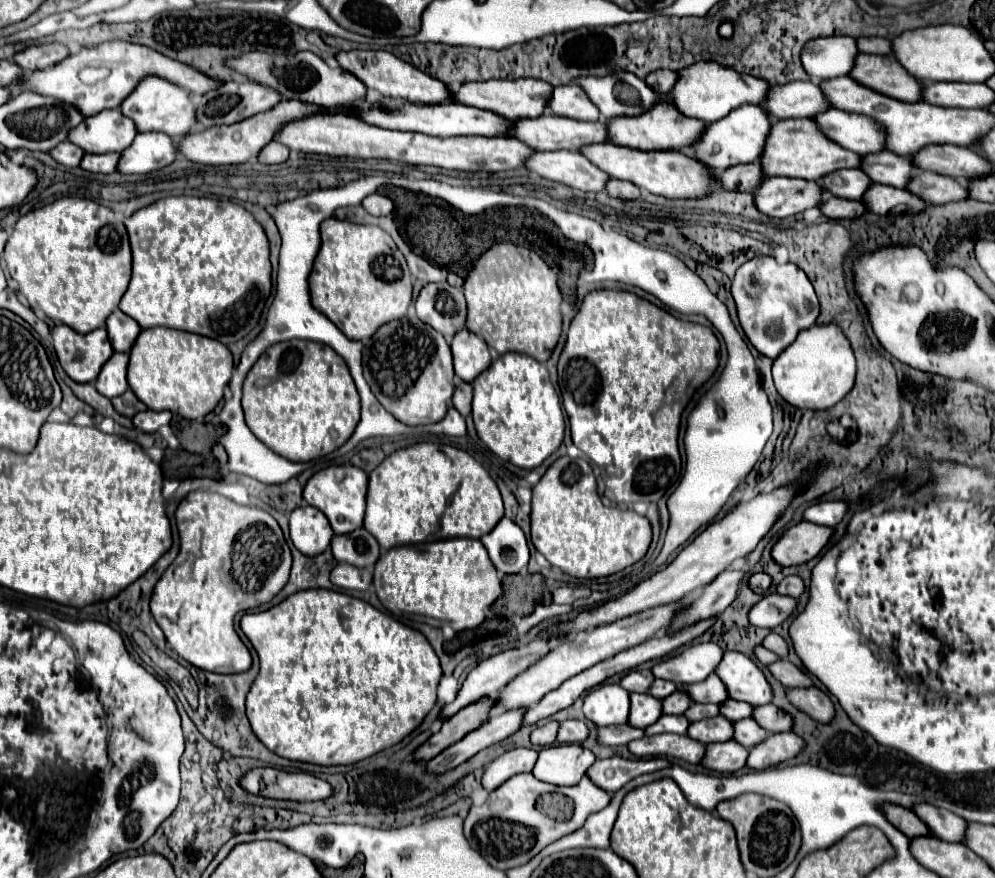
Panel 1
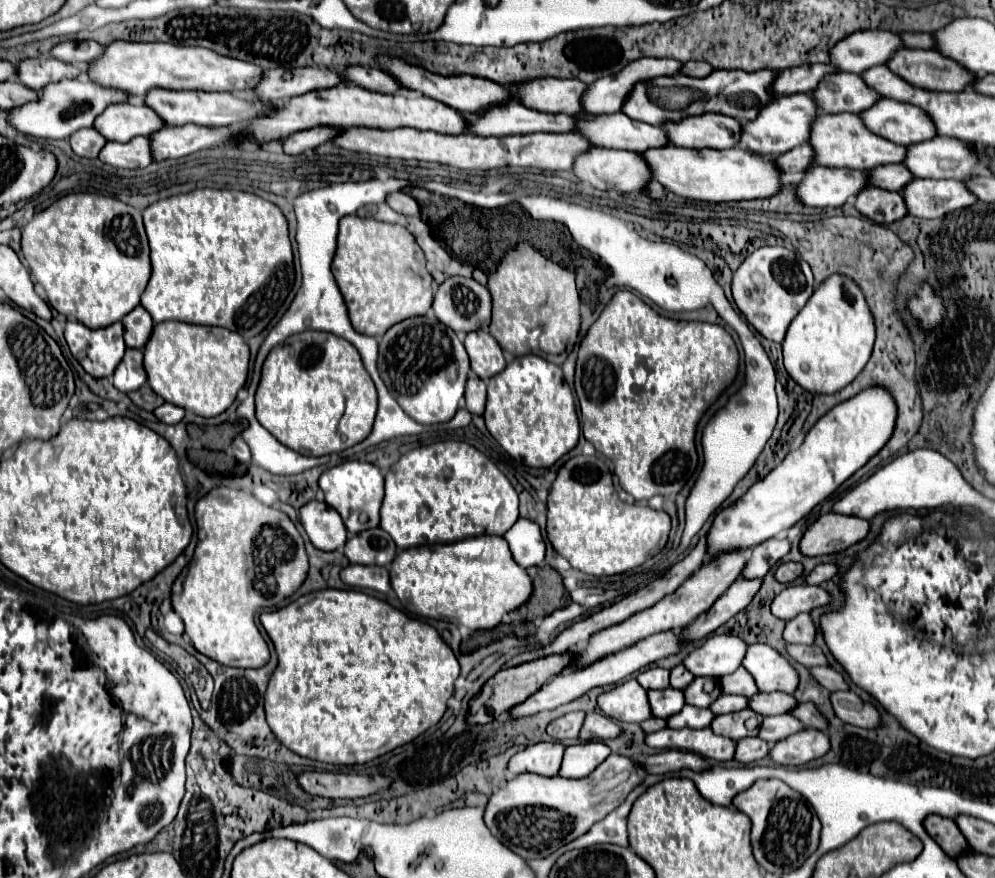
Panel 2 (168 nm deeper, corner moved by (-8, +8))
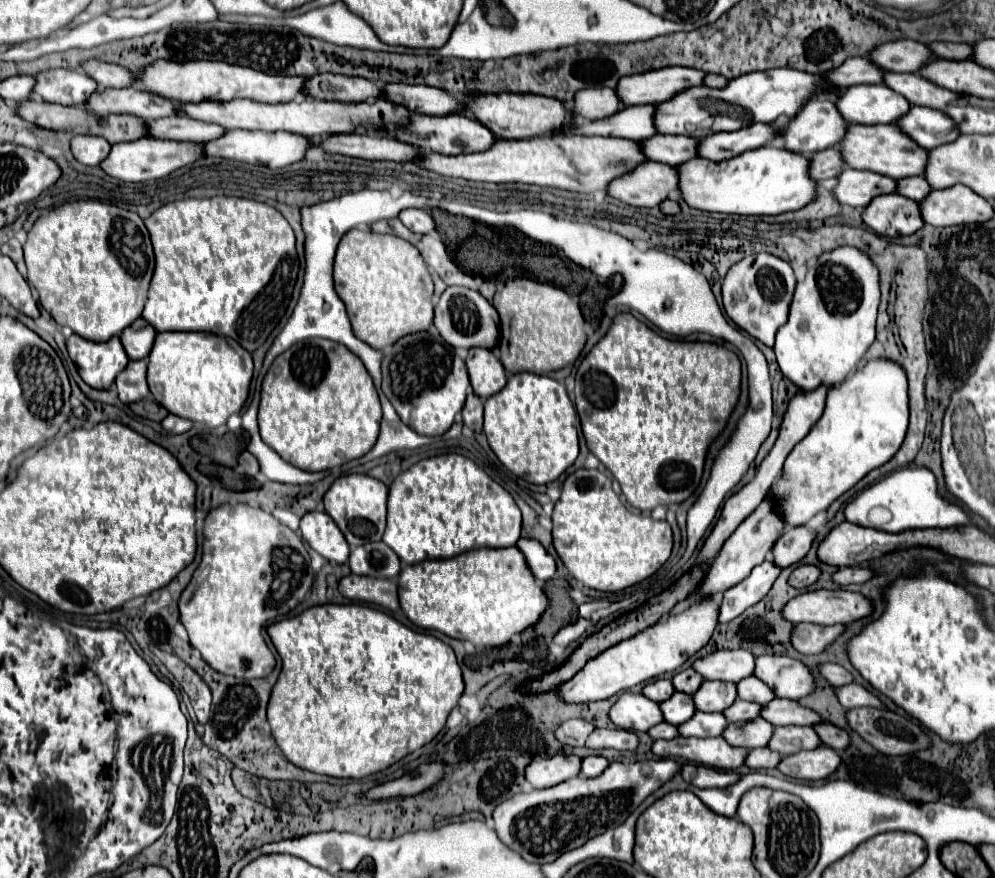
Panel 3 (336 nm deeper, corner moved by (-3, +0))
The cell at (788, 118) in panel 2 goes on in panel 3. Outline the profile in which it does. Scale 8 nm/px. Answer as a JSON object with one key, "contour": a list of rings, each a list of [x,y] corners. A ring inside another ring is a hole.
{"contour":[[[826,96],[826,98],[814,98],[808,104],[802,106],[802,110],[798,112],[796,118],[792,118],[786,128],[784,128],[784,140],[786,140],[786,148],[792,152],[800,152],[804,156],[814,156],[816,152],[824,150],[824,148],[832,148],[838,146],[840,140],[844,140],[846,132],[848,132],[848,120],[844,120],[844,116],[840,116],[834,98]]]}

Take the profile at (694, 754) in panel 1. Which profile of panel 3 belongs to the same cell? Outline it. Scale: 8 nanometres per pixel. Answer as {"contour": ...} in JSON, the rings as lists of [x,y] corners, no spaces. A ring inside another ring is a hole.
{"contour":[[[684,738],[656,740],[652,752],[660,758],[682,758],[686,762],[696,762],[712,766],[718,770],[736,770],[744,764],[750,748],[734,748],[722,738]]]}

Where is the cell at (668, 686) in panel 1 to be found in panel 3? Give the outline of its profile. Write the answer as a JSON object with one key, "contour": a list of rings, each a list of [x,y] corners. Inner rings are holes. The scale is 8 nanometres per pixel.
{"contour":[[[686,668],[686,670],[678,672],[672,682],[674,682],[676,690],[686,692],[686,694],[694,694],[700,688],[700,684],[704,682],[704,678],[694,668]]]}

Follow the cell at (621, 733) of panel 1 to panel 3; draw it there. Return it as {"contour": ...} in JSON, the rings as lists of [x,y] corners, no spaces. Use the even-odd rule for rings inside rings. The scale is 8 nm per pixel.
{"contour":[[[660,722],[660,724],[656,724],[654,728],[648,730],[648,734],[650,734],[654,740],[658,740],[658,738],[676,738],[676,736],[680,736],[678,726],[668,724],[668,722]]]}

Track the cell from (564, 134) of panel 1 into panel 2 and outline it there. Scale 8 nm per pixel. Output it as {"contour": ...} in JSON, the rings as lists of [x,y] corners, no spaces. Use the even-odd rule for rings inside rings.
{"contour":[[[583,110],[577,114],[577,120],[581,120],[581,124],[577,124],[573,132],[585,132],[585,136],[593,140],[593,146],[599,148],[643,152],[647,148],[667,146],[667,136],[659,126],[631,120],[623,112],[595,116]]]}

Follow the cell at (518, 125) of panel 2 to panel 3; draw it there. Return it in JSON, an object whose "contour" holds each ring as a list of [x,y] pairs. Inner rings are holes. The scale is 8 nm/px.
{"contour":[[[652,104],[626,106],[606,120],[580,122],[576,124],[576,128],[570,128],[570,132],[584,134],[584,136],[618,136],[618,138],[642,142],[658,134],[654,126],[654,114],[656,112]]]}

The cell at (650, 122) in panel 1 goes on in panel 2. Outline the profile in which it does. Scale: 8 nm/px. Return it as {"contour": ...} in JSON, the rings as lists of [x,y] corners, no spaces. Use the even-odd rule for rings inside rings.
{"contour":[[[705,112],[705,116],[689,116],[677,122],[671,120],[661,128],[669,132],[669,144],[683,146],[683,148],[731,148],[739,144],[739,132],[741,132],[741,124],[737,120],[713,112]]]}

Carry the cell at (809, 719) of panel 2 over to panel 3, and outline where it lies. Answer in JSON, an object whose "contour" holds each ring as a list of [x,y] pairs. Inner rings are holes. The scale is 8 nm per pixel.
{"contour":[[[828,722],[816,724],[814,730],[816,730],[816,734],[820,736],[820,740],[822,740],[826,746],[830,746],[832,750],[844,750],[844,748],[850,744],[850,734],[848,734],[844,728],[838,728],[838,726],[834,726],[834,724],[828,724]]]}

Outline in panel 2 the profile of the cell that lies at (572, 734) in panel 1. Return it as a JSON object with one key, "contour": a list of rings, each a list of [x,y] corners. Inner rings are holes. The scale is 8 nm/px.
{"contour":[[[587,712],[585,714],[585,724],[581,726],[579,740],[589,742],[589,740],[601,740],[601,738],[615,738],[621,734],[621,728],[607,718],[601,712]]]}

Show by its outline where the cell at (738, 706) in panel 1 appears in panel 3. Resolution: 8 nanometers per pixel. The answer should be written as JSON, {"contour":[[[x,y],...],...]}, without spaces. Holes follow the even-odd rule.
{"contour":[[[774,698],[770,704],[766,704],[762,708],[762,718],[774,726],[816,726],[824,722],[820,714],[812,712],[796,700],[786,698]]]}

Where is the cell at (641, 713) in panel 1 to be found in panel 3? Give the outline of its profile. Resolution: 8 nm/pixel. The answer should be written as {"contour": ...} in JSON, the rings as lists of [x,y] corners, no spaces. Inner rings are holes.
{"contour":[[[674,692],[670,696],[670,700],[664,700],[660,704],[660,710],[664,714],[664,720],[670,724],[676,724],[676,726],[684,724],[686,720],[690,720],[696,714],[692,696],[684,694],[684,692]]]}

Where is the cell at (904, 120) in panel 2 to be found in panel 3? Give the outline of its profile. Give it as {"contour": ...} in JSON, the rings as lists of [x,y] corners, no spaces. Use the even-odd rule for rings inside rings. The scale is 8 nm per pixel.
{"contour":[[[912,106],[912,110],[900,118],[898,126],[908,132],[908,136],[912,136],[916,144],[928,150],[954,142],[960,136],[956,122],[944,116],[944,112],[936,112],[934,108]]]}

